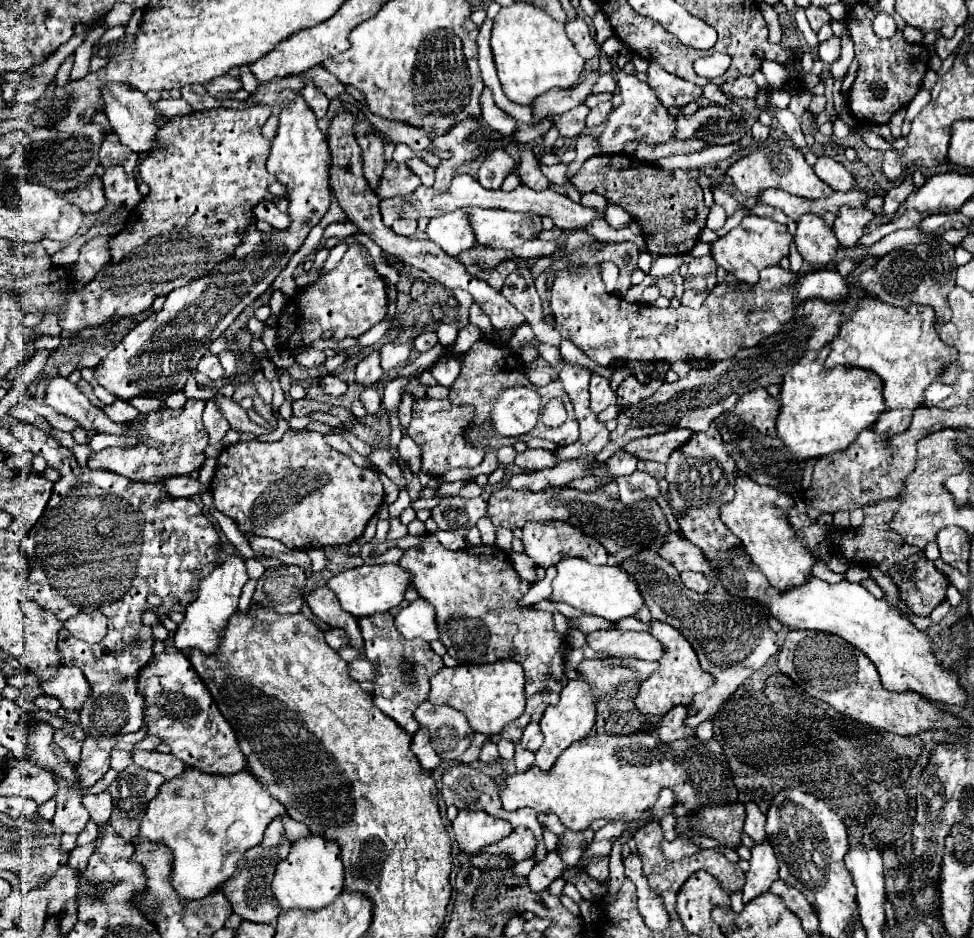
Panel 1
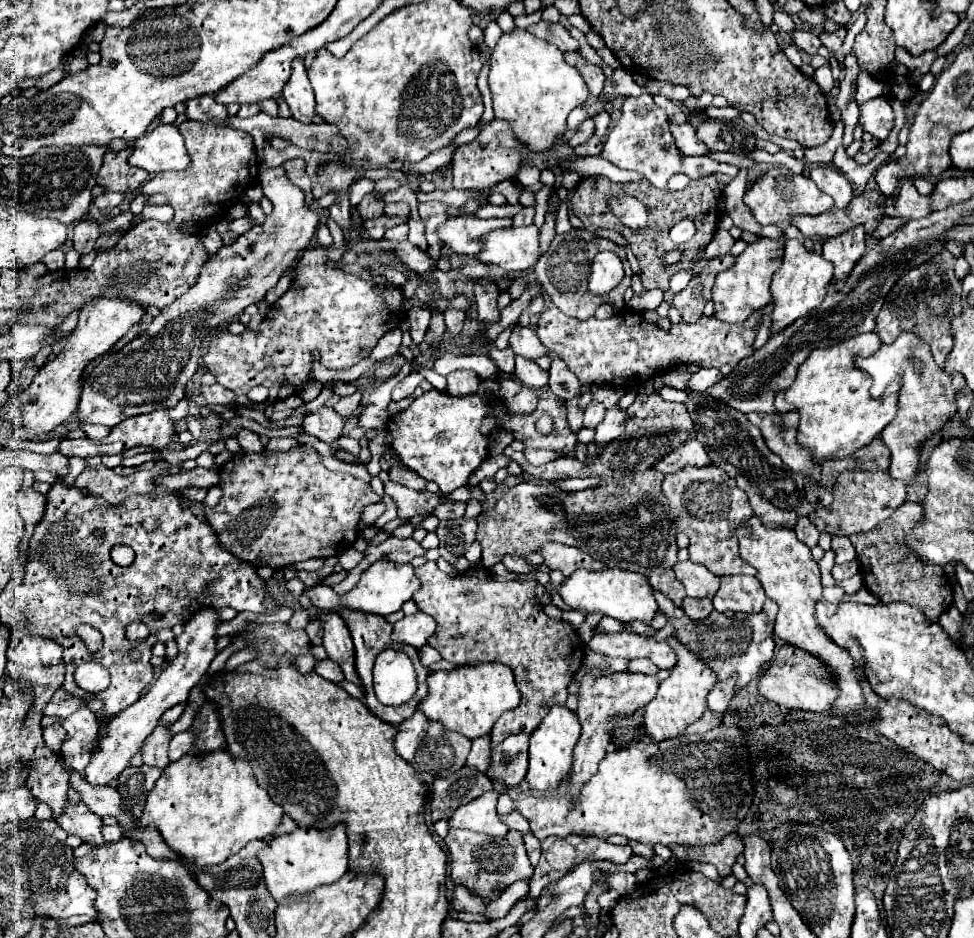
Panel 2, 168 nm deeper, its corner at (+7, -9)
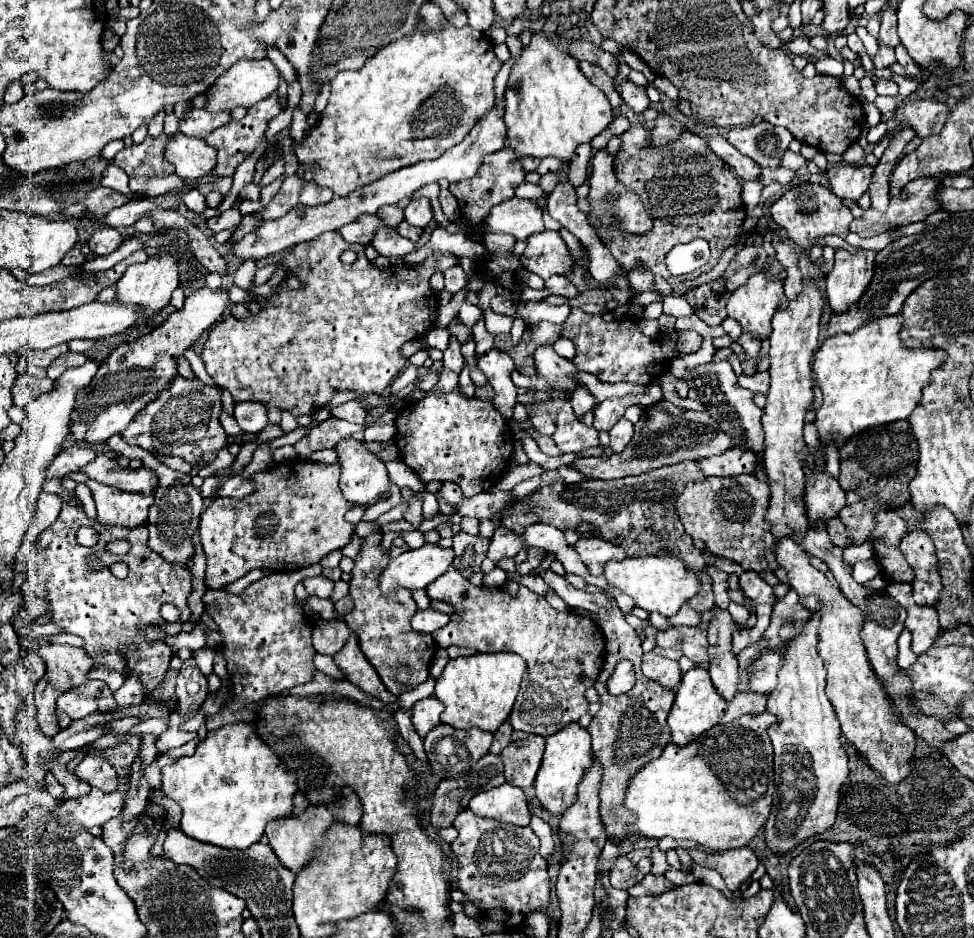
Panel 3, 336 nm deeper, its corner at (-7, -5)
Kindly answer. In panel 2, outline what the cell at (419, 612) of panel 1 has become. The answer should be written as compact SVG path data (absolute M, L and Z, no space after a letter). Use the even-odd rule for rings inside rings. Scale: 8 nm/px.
M423 612L413 616L403 616L399 622L393 624L393 642L403 642L413 648L423 648L429 644L429 638L435 634L435 620Z

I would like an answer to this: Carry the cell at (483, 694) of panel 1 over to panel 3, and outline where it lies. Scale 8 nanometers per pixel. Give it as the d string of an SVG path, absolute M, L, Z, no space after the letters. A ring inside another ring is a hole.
M473 654L473 656L461 656L455 660L449 660L449 664L445 666L443 674L437 678L437 684L435 684L435 696L445 704L441 722L461 730L479 728L485 732L495 732L511 714L523 672L525 672L525 660L517 654Z

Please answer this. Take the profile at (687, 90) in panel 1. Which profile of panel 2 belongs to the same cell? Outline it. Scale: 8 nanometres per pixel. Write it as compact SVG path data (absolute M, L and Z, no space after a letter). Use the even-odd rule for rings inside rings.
M669 120L669 126L671 126L671 134L673 134L673 138L675 138L677 148L679 148L685 156L703 156L703 154L709 152L707 146L697 140L695 128L693 128L689 122L673 124L673 122Z

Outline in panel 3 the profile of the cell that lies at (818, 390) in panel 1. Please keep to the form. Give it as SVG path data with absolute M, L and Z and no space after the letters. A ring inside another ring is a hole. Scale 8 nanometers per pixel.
M895 314L891 318L881 318L879 322L869 322L855 330L855 334L837 334L827 338L815 352L813 372L817 386L823 392L823 404L817 410L815 426L823 444L835 442L841 446L853 434L863 432L873 426L889 424L895 420L909 418L921 400L921 390L931 382L931 372L945 362L945 352L939 348L907 348L903 346L899 332L903 328L903 316Z

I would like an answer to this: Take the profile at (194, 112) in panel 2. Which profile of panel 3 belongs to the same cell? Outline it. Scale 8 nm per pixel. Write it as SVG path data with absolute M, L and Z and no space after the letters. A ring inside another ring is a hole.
M199 94L189 102L189 112L181 118L177 132L195 136L195 138L207 138L209 132L225 126L231 120L229 112L207 112L205 110L205 96Z

